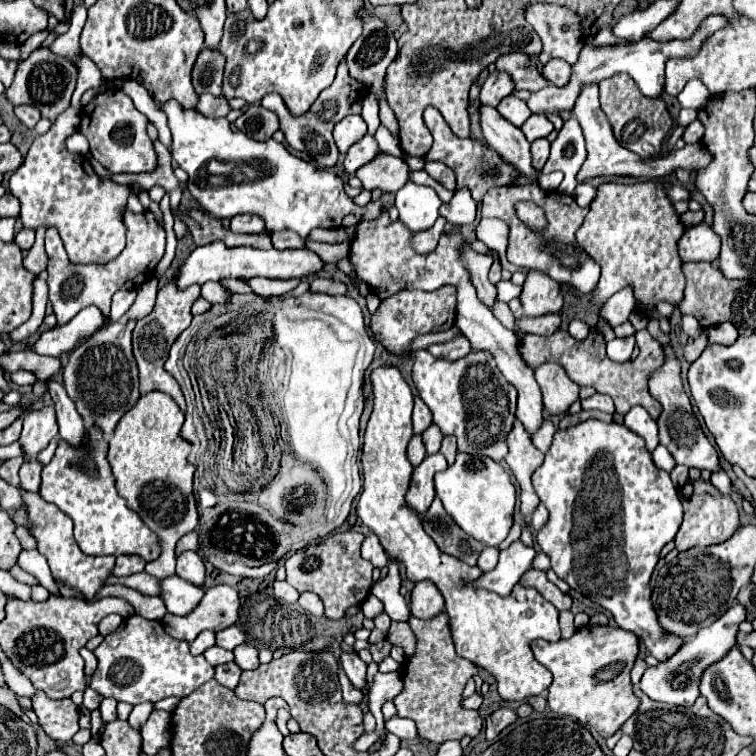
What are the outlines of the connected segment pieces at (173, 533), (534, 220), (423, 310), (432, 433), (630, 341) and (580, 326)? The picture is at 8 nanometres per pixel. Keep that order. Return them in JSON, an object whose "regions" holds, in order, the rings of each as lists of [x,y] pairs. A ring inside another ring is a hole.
{"regions":[[[[149,392],[125,412],[109,440],[107,460],[111,464],[119,496],[127,500],[127,506],[135,510],[159,538],[162,553],[145,566],[145,572],[155,578],[175,574],[175,544],[181,536],[193,532],[199,520],[193,498],[195,466],[187,462],[193,446],[179,434],[183,420],[185,416],[171,396],[163,392]]],[[[519,202],[517,214],[525,224],[529,224],[529,228],[543,228],[545,226],[543,210],[539,206],[535,206],[533,202]]],[[[441,286],[433,292],[423,290],[401,290],[385,300],[381,300],[377,312],[371,314],[371,332],[373,336],[393,354],[401,354],[403,348],[419,334],[427,332],[443,332],[445,326],[451,328],[455,322],[455,286]]],[[[431,424],[431,426],[421,434],[421,438],[423,438],[423,444],[425,444],[425,448],[427,448],[427,454],[439,452],[443,434],[441,434],[441,430],[439,430],[435,424]]],[[[627,336],[627,338],[615,338],[613,342],[607,344],[607,356],[613,362],[627,362],[631,358],[631,352],[635,348],[635,338]]],[[[573,320],[573,322],[569,324],[569,334],[571,334],[573,338],[577,338],[577,340],[583,340],[583,338],[589,334],[589,326],[587,326],[585,322],[581,322],[581,320]]]]}

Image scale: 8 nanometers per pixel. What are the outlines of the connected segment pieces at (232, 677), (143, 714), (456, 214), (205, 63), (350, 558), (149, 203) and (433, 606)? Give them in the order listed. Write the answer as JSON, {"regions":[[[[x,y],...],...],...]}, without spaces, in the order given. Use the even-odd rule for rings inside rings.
{"regions":[[[[227,662],[227,664],[215,666],[215,676],[213,676],[213,678],[215,678],[221,686],[233,690],[233,688],[237,686],[237,682],[239,682],[239,676],[241,676],[241,670],[237,668],[237,664]]],[[[137,704],[135,708],[133,708],[133,712],[129,714],[129,726],[133,728],[133,730],[141,730],[141,728],[135,728],[135,726],[141,726],[141,724],[145,724],[145,720],[149,718],[149,714],[153,710],[153,704]]],[[[457,188],[451,202],[441,204],[439,214],[451,224],[459,224],[459,226],[471,224],[475,220],[475,214],[477,214],[477,204],[471,198],[469,188]]],[[[207,48],[201,50],[195,66],[193,66],[193,86],[197,94],[209,92],[213,96],[221,96],[221,82],[223,82],[223,66],[225,58],[219,50],[209,52]]],[[[355,530],[337,532],[325,538],[323,542],[309,544],[303,550],[297,550],[293,556],[287,558],[285,570],[287,570],[287,582],[295,586],[299,592],[315,592],[321,596],[325,604],[325,616],[331,620],[339,620],[345,616],[349,608],[361,606],[371,590],[371,572],[373,566],[365,562],[359,554],[359,548],[363,544],[365,536]]],[[[137,190],[135,192],[137,194],[137,198],[139,198],[139,202],[147,208],[147,210],[151,210],[151,212],[155,212],[157,214],[157,218],[161,220],[161,210],[159,210],[159,204],[155,204],[151,198],[149,198],[149,194],[145,192],[145,190]]],[[[417,582],[411,592],[411,614],[429,618],[443,612],[443,596],[433,582]]]]}

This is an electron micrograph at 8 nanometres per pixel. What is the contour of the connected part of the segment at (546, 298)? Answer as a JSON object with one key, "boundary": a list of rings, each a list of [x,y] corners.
{"boundary":[[[529,272],[519,294],[525,316],[541,316],[559,312],[563,306],[563,294],[559,284],[543,272]]]}

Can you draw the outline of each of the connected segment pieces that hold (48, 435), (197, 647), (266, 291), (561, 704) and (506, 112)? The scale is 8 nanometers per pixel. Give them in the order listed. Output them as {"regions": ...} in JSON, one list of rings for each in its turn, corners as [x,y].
{"regions":[[[[47,406],[39,412],[27,412],[23,416],[23,432],[19,436],[19,444],[23,448],[25,458],[37,456],[47,448],[49,440],[57,436],[57,420],[53,406]]],[[[205,630],[205,632],[201,632],[193,642],[191,642],[191,654],[193,656],[197,656],[197,654],[203,654],[209,646],[213,646],[215,644],[215,632],[209,632],[209,630]]],[[[251,278],[251,280],[247,280],[247,284],[251,284],[251,288],[253,288],[253,292],[255,292],[255,294],[265,296],[265,298],[271,298],[271,296],[281,296],[281,294],[291,292],[293,288],[297,288],[299,280],[297,280],[297,278],[291,278],[291,280]]],[[[587,624],[583,628],[577,628],[577,632],[569,640],[557,640],[557,642],[535,640],[531,648],[535,658],[553,674],[553,684],[549,686],[549,694],[547,694],[547,706],[555,714],[569,716],[575,722],[591,730],[597,730],[603,738],[609,738],[637,712],[639,698],[633,694],[633,684],[629,678],[629,668],[633,666],[633,660],[639,650],[639,640],[633,632],[627,632],[619,626]]],[[[513,94],[505,96],[505,98],[499,102],[497,110],[499,110],[499,114],[501,114],[505,120],[509,120],[509,122],[515,124],[515,126],[523,126],[523,122],[531,116],[531,110],[527,108],[527,102],[521,100],[521,98],[517,98],[517,96],[513,96]]]]}

